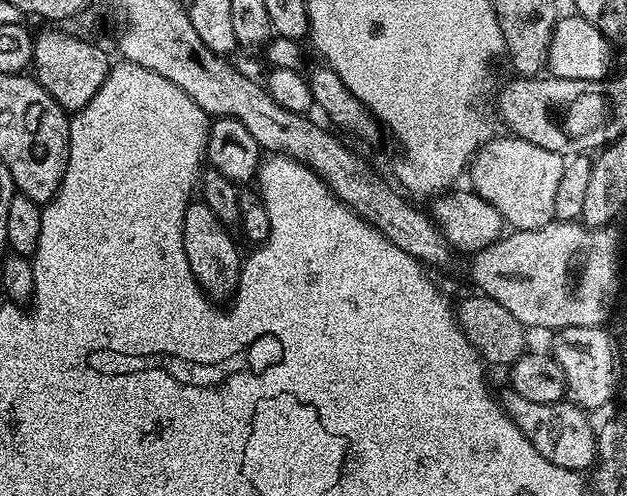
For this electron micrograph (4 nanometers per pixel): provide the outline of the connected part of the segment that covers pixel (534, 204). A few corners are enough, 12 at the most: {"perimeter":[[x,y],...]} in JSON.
{"perimeter":[[493,136],[471,189],[512,230],[556,218],[565,155]]}

